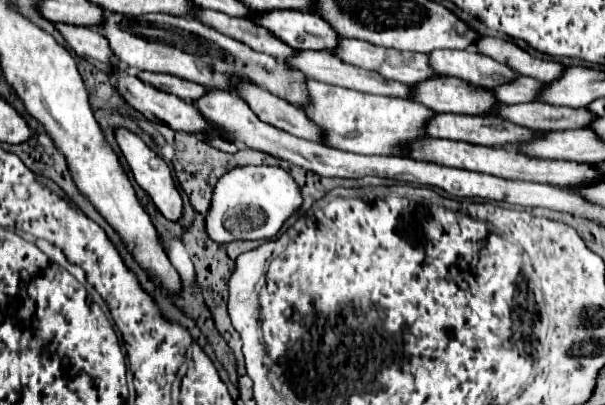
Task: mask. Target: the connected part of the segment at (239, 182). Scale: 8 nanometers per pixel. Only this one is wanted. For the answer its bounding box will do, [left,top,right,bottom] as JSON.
[204,167,302,243]

